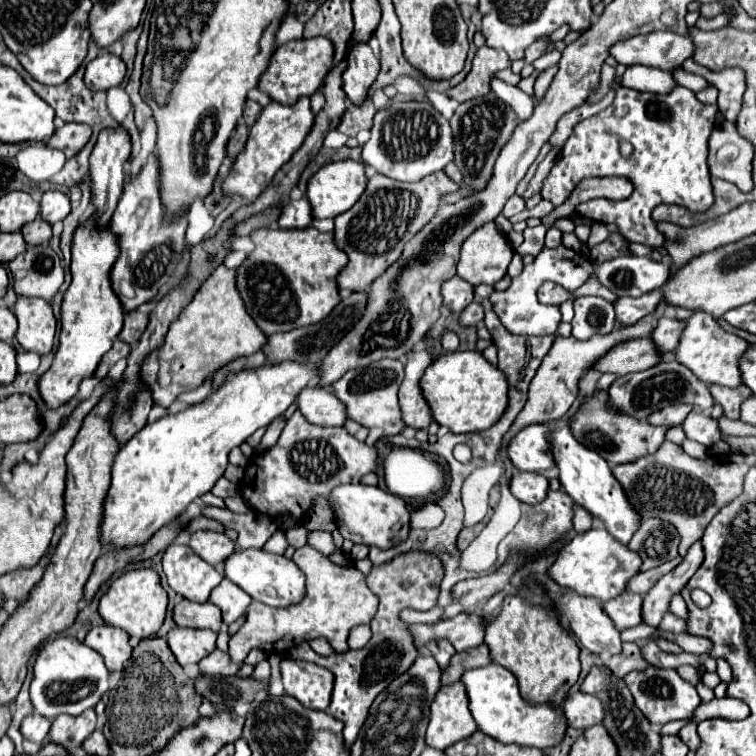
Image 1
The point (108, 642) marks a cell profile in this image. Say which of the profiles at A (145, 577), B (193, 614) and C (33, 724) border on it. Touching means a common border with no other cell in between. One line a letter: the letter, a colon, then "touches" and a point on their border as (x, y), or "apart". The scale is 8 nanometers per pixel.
A: touches (119, 628)
B: apart
C: apart

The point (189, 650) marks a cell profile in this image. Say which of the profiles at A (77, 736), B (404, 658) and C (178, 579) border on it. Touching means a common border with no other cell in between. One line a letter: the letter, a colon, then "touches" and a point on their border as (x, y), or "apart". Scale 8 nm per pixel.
A: apart
B: apart
C: apart

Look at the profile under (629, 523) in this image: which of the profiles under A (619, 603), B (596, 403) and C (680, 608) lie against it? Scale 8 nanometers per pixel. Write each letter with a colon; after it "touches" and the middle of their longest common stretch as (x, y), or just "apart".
A: apart
B: touches (587, 447)
C: apart

